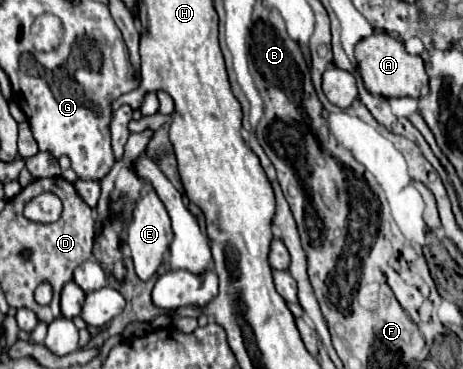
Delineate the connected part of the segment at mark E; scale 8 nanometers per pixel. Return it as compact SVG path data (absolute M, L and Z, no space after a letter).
M149 189L143 197L137 199L137 203L131 211L131 221L127 225L127 245L131 249L131 257L133 257L139 279L147 281L159 269L165 253L169 251L171 241L173 241L173 233L171 233L171 221L165 211L165 205L157 197L157 193L153 189Z

